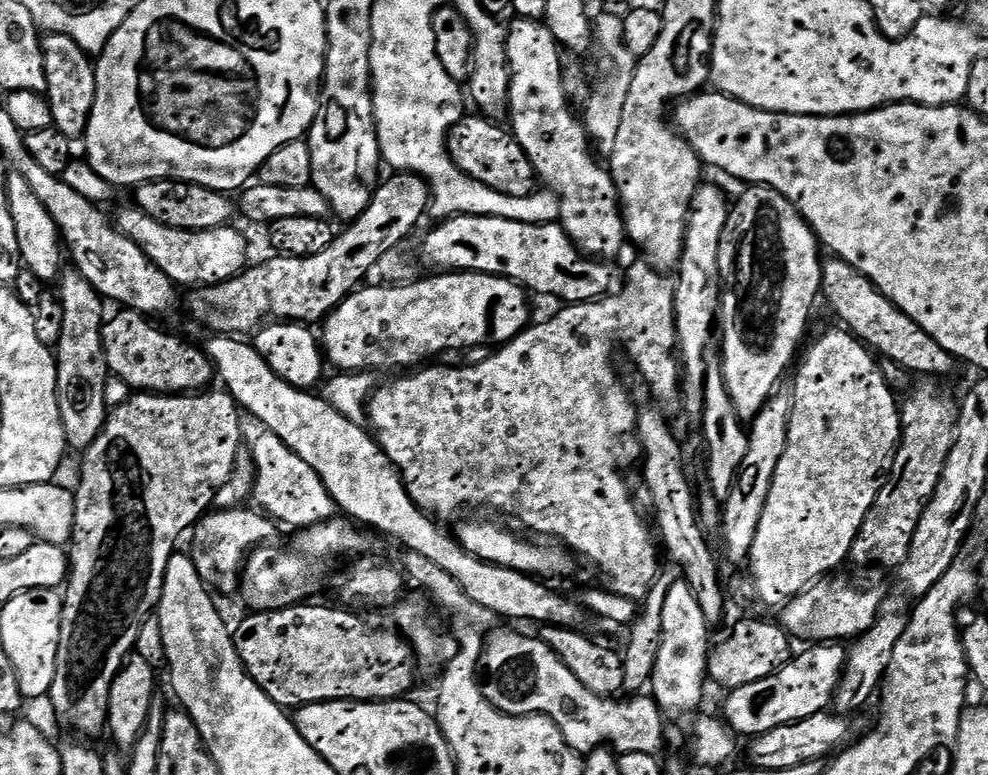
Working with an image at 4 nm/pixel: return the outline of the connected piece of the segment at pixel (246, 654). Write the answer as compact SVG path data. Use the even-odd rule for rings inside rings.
M301 602L273 612L252 612L234 628L238 658L257 686L285 710L304 704L335 700L398 700L409 695L416 684L418 661L412 645L399 631L371 628L360 616L344 608L327 608L316 602Z

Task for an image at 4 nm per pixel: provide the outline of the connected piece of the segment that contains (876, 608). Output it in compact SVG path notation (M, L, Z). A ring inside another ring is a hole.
M840 574L821 578L779 609L778 623L789 637L808 642L848 642L860 636L880 615L881 593L863 592Z

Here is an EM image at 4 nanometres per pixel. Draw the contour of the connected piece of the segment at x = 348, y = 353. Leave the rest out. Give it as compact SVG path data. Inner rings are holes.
M451 270L445 271L443 274L432 274L436 276L432 276L429 280L416 280L413 279L411 282L396 282L393 283L391 286L384 286L388 288L368 288L369 286L361 287L359 290L352 293L352 295L347 296L343 302L340 303L332 312L328 313L326 319L323 321L322 329L324 328L324 336L322 332L322 348L323 351L326 353L326 360L329 365L332 364L334 369L339 370L341 373L363 373L365 370L375 370L374 368L404 368L400 370L408 370L411 369L413 366L419 365L421 362L419 360L424 360L427 358L428 355L436 356L439 352L452 352L455 348L476 348L479 344L484 344L489 340L492 343L492 346L499 346L501 344L506 344L508 341L513 340L519 332L523 332L525 328L529 327L530 319L528 320L528 299L530 299L529 293L525 291L525 289L521 288L519 284L514 283L513 280L508 280L504 276L491 276L490 274L482 274L481 272L454 272Z

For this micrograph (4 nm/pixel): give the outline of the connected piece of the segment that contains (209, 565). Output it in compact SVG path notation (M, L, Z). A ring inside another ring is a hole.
M248 506L212 510L195 525L191 533L193 536L190 555L198 574L213 593L235 593L240 587L244 566L250 553L275 541L272 539L276 536L277 525L263 511L255 511L251 512Z

